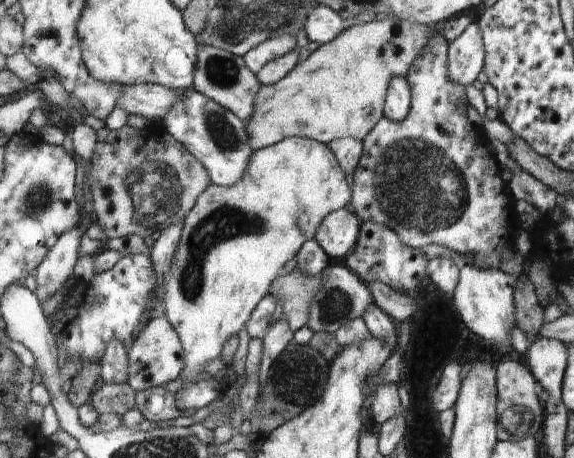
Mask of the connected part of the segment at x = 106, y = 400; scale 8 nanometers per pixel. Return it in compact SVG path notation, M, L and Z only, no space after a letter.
M105 383L101 389L97 389L90 405L97 409L98 413L112 412L123 416L128 410L136 408L135 394L128 383Z

